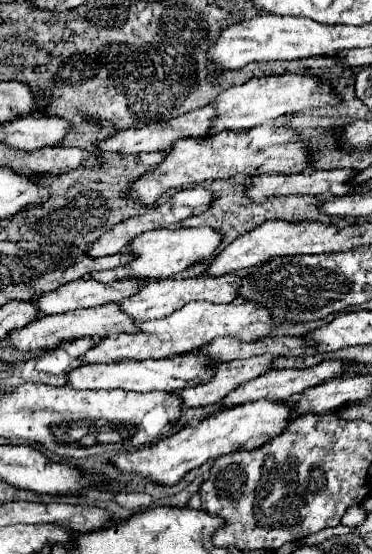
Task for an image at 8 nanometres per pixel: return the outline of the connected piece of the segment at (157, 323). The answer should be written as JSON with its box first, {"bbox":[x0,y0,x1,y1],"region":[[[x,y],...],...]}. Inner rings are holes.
{"bbox":[83,301,275,363],"region":[[[193,301],[193,303],[187,303],[185,307],[177,309],[169,317],[139,323],[139,329],[141,329],[139,333],[103,339],[97,347],[93,347],[85,353],[83,361],[85,363],[105,363],[105,361],[117,363],[119,359],[135,359],[135,361],[167,359],[167,357],[181,355],[181,353],[193,351],[197,347],[203,347],[207,343],[211,343],[215,337],[235,335],[235,337],[241,337],[241,341],[257,341],[257,339],[267,337],[273,327],[275,327],[275,321],[271,317],[271,311],[267,307],[251,303],[251,301],[239,301],[239,303],[229,303],[229,305],[217,305],[217,303],[209,303],[209,301]]]}

